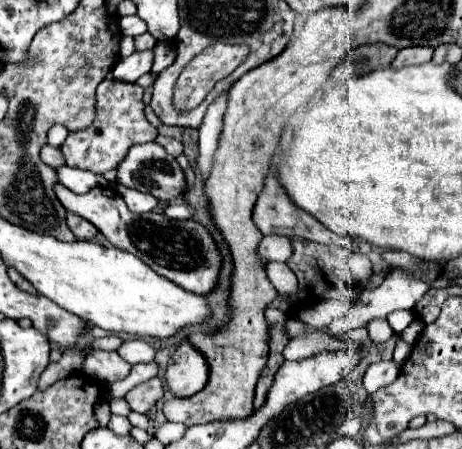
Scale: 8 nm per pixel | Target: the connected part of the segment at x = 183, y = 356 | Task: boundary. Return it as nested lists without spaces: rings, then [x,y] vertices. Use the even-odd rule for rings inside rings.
[[[187,340],[179,344],[169,360],[167,366],[167,386],[173,390],[175,396],[185,398],[191,394],[197,394],[205,388],[209,376],[209,362],[205,362],[205,356]]]

